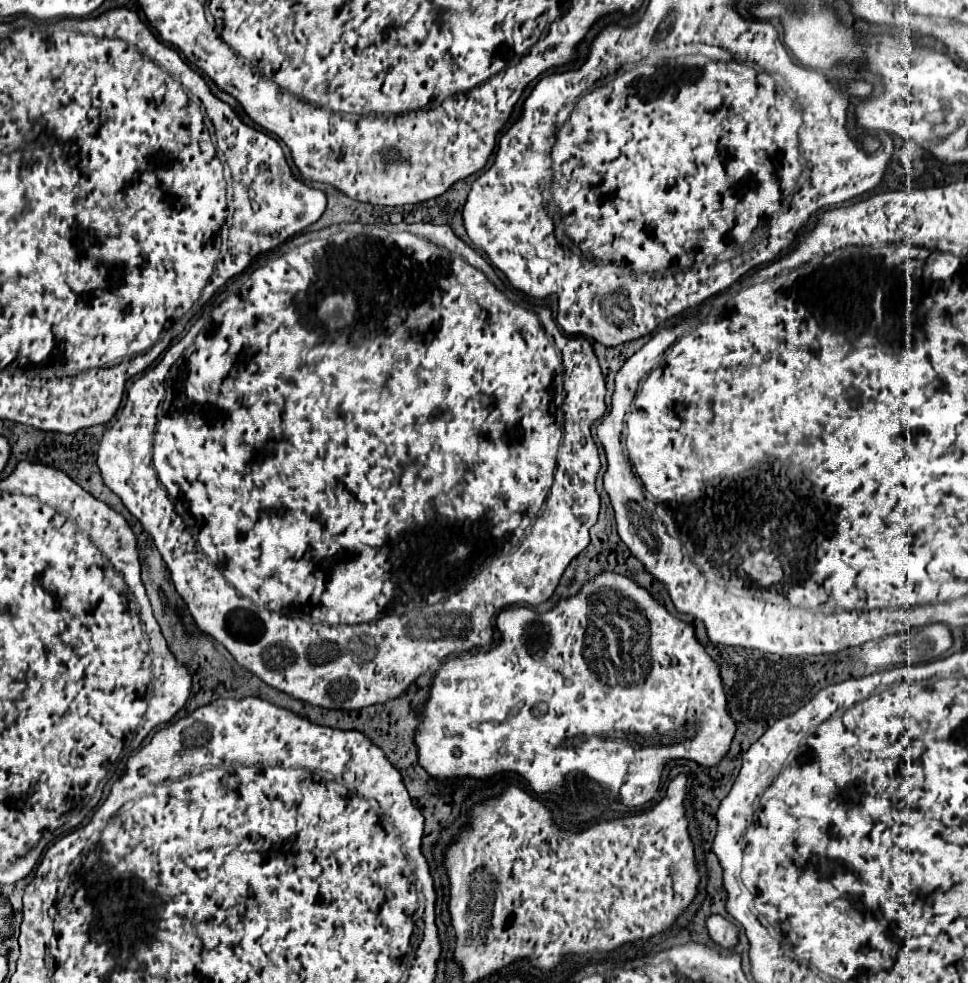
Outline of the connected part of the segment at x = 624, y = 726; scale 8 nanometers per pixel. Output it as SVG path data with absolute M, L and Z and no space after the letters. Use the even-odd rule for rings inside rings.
M601 573L599 577L595 577L595 581L589 581L575 597L559 601L551 611L543 615L537 615L529 607L505 609L497 617L497 627L503 635L501 645L485 653L463 655L445 663L437 671L431 695L421 707L421 725L415 737L419 749L419 763L437 781L447 783L453 777L485 779L499 771L515 771L523 775L537 793L561 793L563 779L567 773L583 773L585 777L601 783L605 789L619 791L619 799L627 807L641 807L656 798L661 769L669 759L693 759L705 767L713 767L729 751L731 739L735 735L735 721L729 717L725 707L727 699L721 685L717 663L711 661L709 655L705 655L703 645L695 639L693 625L687 625L671 613L667 613L663 605L651 599L651 595L643 587L633 583L629 577L617 573Z

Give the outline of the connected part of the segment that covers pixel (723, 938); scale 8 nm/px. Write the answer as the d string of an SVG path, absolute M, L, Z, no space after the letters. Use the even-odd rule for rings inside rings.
M711 915L707 919L707 929L709 929L709 937L723 949L733 949L739 943L739 927L729 923L721 915Z

